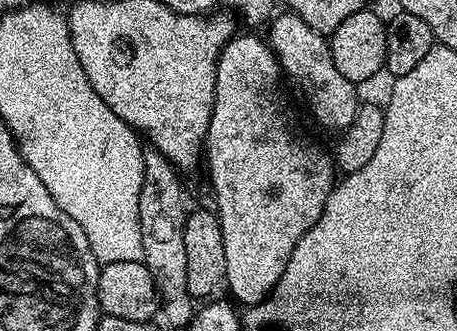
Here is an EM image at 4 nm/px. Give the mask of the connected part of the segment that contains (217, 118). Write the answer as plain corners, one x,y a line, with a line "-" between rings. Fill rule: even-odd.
255,32
236,33
231,41
219,51
219,61
217,62
217,76
215,77
215,99
213,100
213,112
209,120
207,129
207,140
205,143
205,166
207,162
207,174
211,177
211,190
215,193
215,203
213,209
219,215
221,224
221,240
225,240
225,272
227,273
226,289
231,290
230,297
234,299
240,307
256,306
269,297
275,285
281,280
285,272
285,264
289,256
293,256
293,248
297,248
297,240
317,224
325,204
329,200
332,190
337,185
337,167
333,161
332,155
327,154
315,142
310,142
301,131
295,127
295,122
291,119
291,114
287,111
287,106
283,103
283,94
279,91
279,78
281,71
279,61
275,59
275,53
271,51
271,43
266,37
258,38

